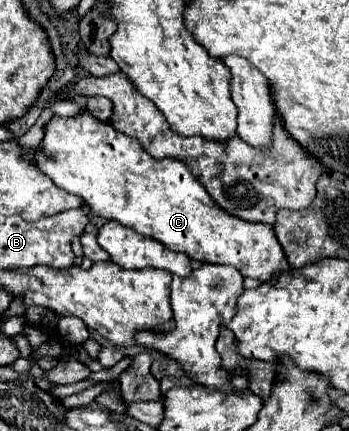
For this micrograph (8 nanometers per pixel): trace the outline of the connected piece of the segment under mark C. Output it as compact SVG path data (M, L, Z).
M82 110L76 116L60 118L52 116L52 120L44 126L44 136L36 152L38 170L44 172L58 188L76 194L84 200L84 204L92 210L92 214L102 216L106 220L118 220L124 226L134 228L136 232L156 238L166 244L170 250L186 252L190 258L212 264L230 264L242 276L256 278L260 282L270 282L284 268L290 270L282 246L276 240L276 234L266 224L252 224L240 218L226 214L220 206L216 206L206 194L204 186L192 176L186 164L174 158L154 158L150 156L138 140L118 132L110 122L98 122L90 116L88 110Z

